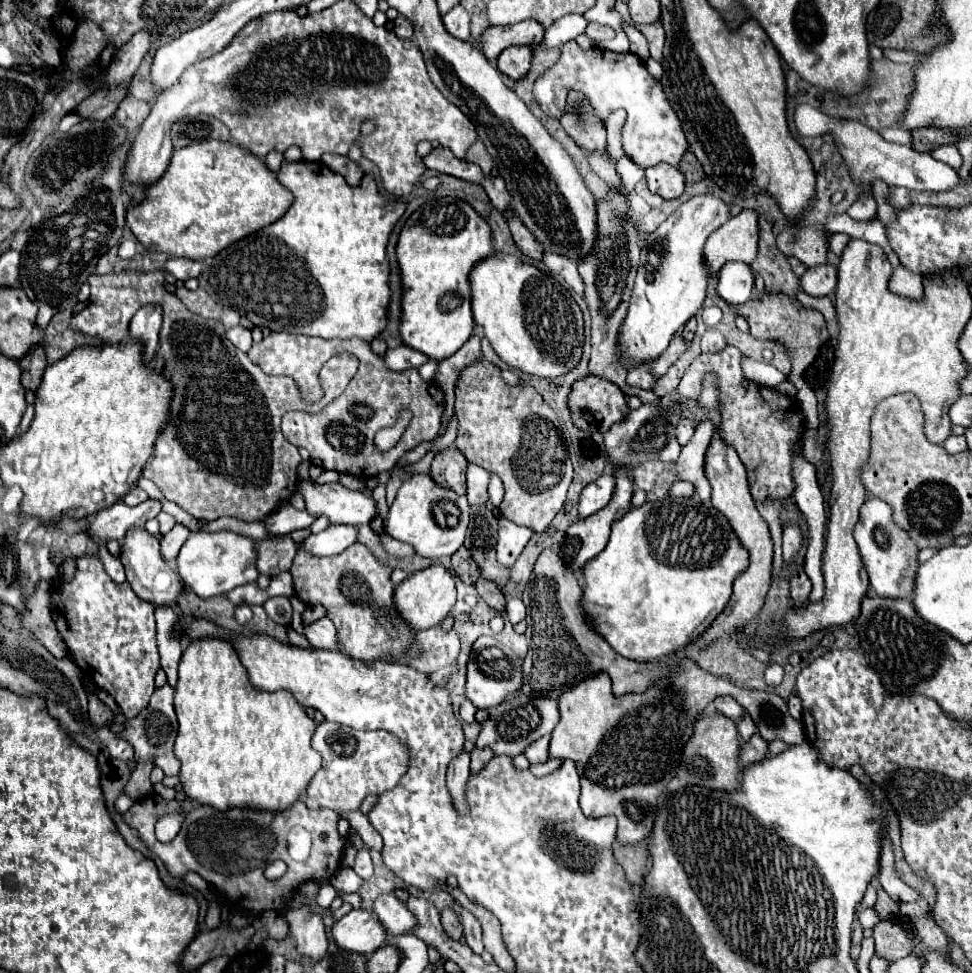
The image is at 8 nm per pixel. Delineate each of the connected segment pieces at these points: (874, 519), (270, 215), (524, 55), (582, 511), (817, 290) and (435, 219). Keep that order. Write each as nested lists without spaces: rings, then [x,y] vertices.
[[[869,497],[863,503],[863,509],[859,511],[859,521],[855,525],[855,541],[859,547],[861,561],[867,569],[871,589],[879,597],[887,597],[887,599],[911,597],[915,587],[915,569],[919,567],[919,561],[917,561],[919,549],[915,549],[915,541],[907,537],[907,531],[895,525],[891,505],[887,505],[881,499]]]
[[[199,141],[199,143],[187,145],[187,147],[183,147],[183,149],[179,149],[179,151],[173,153],[173,159],[171,159],[171,163],[169,163],[165,175],[163,175],[155,185],[147,187],[147,197],[145,197],[145,201],[141,201],[139,205],[129,205],[129,209],[127,209],[127,225],[131,227],[133,235],[143,243],[143,247],[149,249],[149,251],[163,251],[163,253],[173,255],[173,257],[207,259],[207,257],[217,255],[219,251],[223,251],[223,249],[229,247],[231,243],[235,243],[235,241],[239,241],[239,239],[243,239],[243,237],[247,237],[247,235],[251,235],[251,233],[255,233],[255,231],[259,231],[259,229],[263,229],[263,227],[267,227],[267,225],[271,225],[271,223],[275,223],[279,217],[283,217],[283,215],[287,213],[287,209],[291,207],[291,203],[293,203],[291,191],[287,191],[283,185],[279,185],[277,175],[267,169],[267,165],[265,165],[263,159],[255,157],[251,151],[247,151],[245,147],[241,147],[241,145],[237,145],[237,143],[229,143],[229,141]]]
[[[507,47],[497,59],[497,67],[509,79],[517,81],[527,75],[531,67],[531,57],[533,57],[531,47]]]
[[[605,469],[603,475],[589,483],[583,491],[581,491],[581,499],[579,499],[579,515],[581,517],[589,517],[593,513],[597,513],[599,509],[603,509],[615,489],[615,473],[611,469]]]
[[[817,265],[817,267],[809,267],[805,271],[805,275],[801,277],[801,285],[805,289],[805,293],[809,295],[831,295],[835,289],[835,265]]]
[[[437,197],[421,205],[403,225],[397,243],[397,259],[401,265],[403,277],[403,321],[401,337],[405,345],[425,353],[429,359],[441,361],[455,353],[471,335],[473,335],[473,313],[471,313],[471,287],[469,273],[471,269],[493,253],[491,245],[491,227],[487,221],[463,199],[457,197]]]

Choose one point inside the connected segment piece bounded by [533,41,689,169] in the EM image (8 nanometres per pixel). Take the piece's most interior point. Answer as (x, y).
(651, 135)

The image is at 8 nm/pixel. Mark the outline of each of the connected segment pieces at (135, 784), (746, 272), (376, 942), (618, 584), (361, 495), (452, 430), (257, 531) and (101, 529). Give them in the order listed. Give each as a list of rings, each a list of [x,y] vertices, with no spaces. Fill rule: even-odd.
[[[147,759],[147,761],[139,761],[137,763],[137,769],[133,771],[133,775],[129,777],[127,781],[127,787],[125,787],[125,795],[129,795],[131,799],[141,799],[145,795],[149,795],[153,791],[153,785],[149,781],[149,775],[151,775],[151,769],[153,769],[153,761]]]
[[[731,261],[723,265],[719,273],[719,285],[717,293],[721,299],[725,299],[729,305],[743,305],[751,299],[753,291],[753,273],[747,263]]]
[[[351,909],[335,921],[333,939],[341,949],[357,953],[373,953],[387,943],[387,929],[371,909]]]
[[[685,497],[647,499],[613,525],[607,547],[583,567],[587,581],[583,593],[587,623],[623,657],[633,661],[659,661],[691,645],[691,641],[697,641],[711,627],[731,597],[733,581],[747,565],[747,549],[737,539],[727,517],[715,507]]]
[[[301,479],[297,485],[297,491],[305,499],[305,507],[309,513],[315,515],[327,515],[333,523],[349,523],[349,525],[363,525],[371,523],[377,517],[377,503],[371,499],[369,493],[359,491],[359,489],[349,489],[341,483],[327,483],[327,485],[317,485],[311,479]]]
[[[454,415],[448,424],[446,433],[442,437],[433,440],[433,446],[431,451],[440,452],[443,449],[446,449],[451,446],[457,437],[457,433],[458,419],[456,415]]]
[[[223,517],[223,519],[215,519],[211,523],[207,523],[203,527],[205,531],[221,531],[221,529],[231,529],[231,531],[237,531],[237,533],[243,533],[247,537],[253,537],[253,539],[269,539],[271,535],[267,533],[267,527],[263,523],[245,523],[245,521],[239,521],[239,519],[229,519],[229,517]]]
[[[147,499],[135,507],[125,505],[123,501],[115,503],[109,509],[103,509],[95,515],[95,519],[89,523],[91,533],[99,539],[123,539],[129,527],[137,523],[145,523],[153,517],[157,517],[161,511],[161,503],[155,499]]]

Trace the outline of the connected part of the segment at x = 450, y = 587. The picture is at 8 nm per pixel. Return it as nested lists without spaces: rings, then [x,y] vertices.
[[[433,563],[427,569],[421,569],[413,575],[409,575],[401,585],[395,589],[395,605],[399,613],[413,625],[413,629],[429,629],[437,623],[441,623],[449,611],[453,609],[457,599],[455,591],[455,575],[441,563]]]

